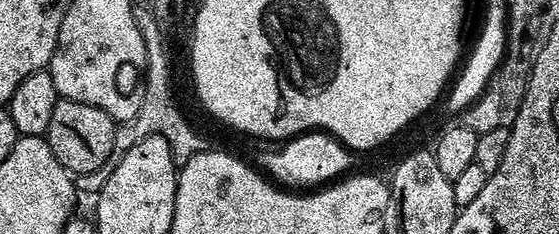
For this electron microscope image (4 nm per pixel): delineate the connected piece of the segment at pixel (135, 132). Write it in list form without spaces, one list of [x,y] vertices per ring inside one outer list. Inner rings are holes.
[[[146,34],[147,62],[145,70],[147,70],[147,81],[145,83],[145,93],[142,92],[138,113],[129,121],[119,123],[115,128],[114,135],[114,152],[109,155],[105,165],[101,169],[94,170],[93,173],[81,174],[74,178],[75,190],[78,194],[91,195],[99,194],[101,189],[105,187],[109,176],[121,161],[123,153],[127,152],[139,140],[143,140],[149,135],[161,135],[169,141],[169,147],[173,153],[176,168],[183,167],[185,160],[206,148],[201,136],[193,129],[192,125],[185,119],[179,109],[177,99],[175,97],[175,89],[173,87],[173,77],[171,75],[171,64],[173,58],[170,55],[169,41],[166,38],[151,37]]]

